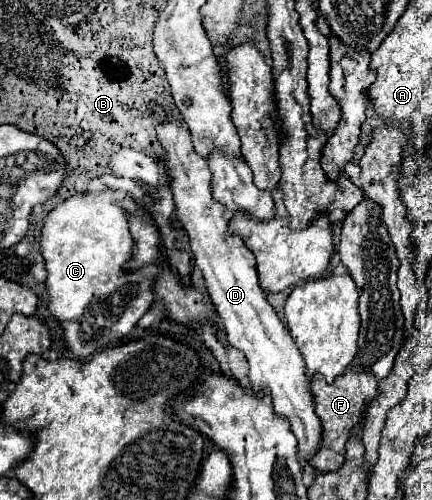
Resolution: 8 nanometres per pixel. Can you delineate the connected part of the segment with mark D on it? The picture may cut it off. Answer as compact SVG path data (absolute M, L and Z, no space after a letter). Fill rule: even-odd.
M167 121L157 127L157 137L165 147L177 219L189 235L195 265L207 281L207 291L225 325L227 341L245 353L253 389L257 393L269 393L275 413L291 423L291 431L299 441L299 463L305 473L315 475L317 471L311 465L311 457L315 457L321 447L323 427L315 413L315 395L311 391L311 379L305 375L305 361L299 355L299 347L259 285L255 255L243 245L243 241L239 241L239 237L235 237L235 233L229 231L225 209L211 193L211 171L207 159L195 153L189 129L179 121Z

